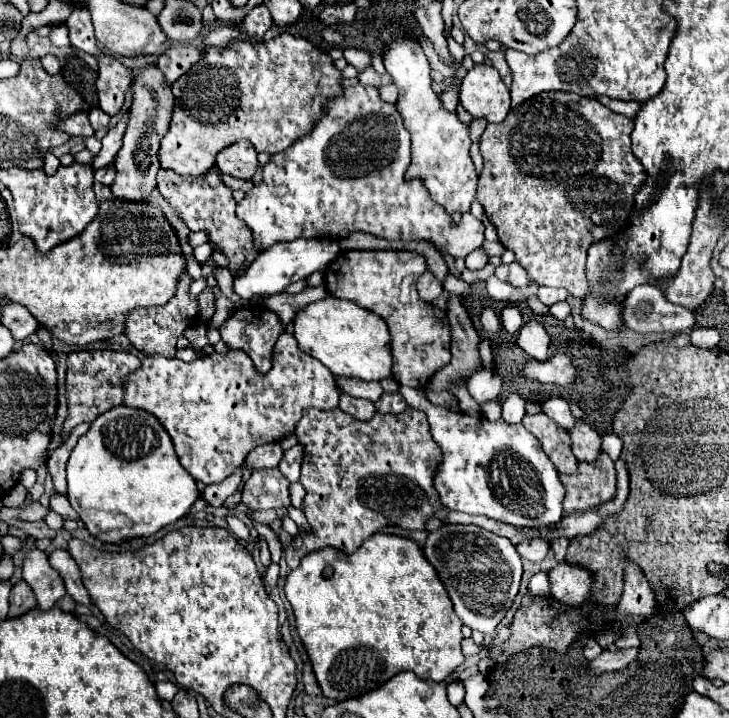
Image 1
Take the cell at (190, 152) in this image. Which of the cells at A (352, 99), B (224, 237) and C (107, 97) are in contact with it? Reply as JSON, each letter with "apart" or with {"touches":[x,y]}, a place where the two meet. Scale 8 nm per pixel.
{"A":{"touches":[312,127]},"B":{"touches":[184,175]},"C":"apart"}

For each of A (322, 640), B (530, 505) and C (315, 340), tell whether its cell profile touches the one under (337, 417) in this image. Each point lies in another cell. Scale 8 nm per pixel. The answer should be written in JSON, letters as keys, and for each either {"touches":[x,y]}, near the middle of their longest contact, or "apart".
{"A":{"touches":[335,549]},"B":{"touches":[439,449]},"C":"apart"}

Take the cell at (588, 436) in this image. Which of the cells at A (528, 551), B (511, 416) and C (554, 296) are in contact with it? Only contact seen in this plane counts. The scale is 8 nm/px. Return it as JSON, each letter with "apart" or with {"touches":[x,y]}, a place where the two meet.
{"A":"apart","B":"apart","C":"apart"}

